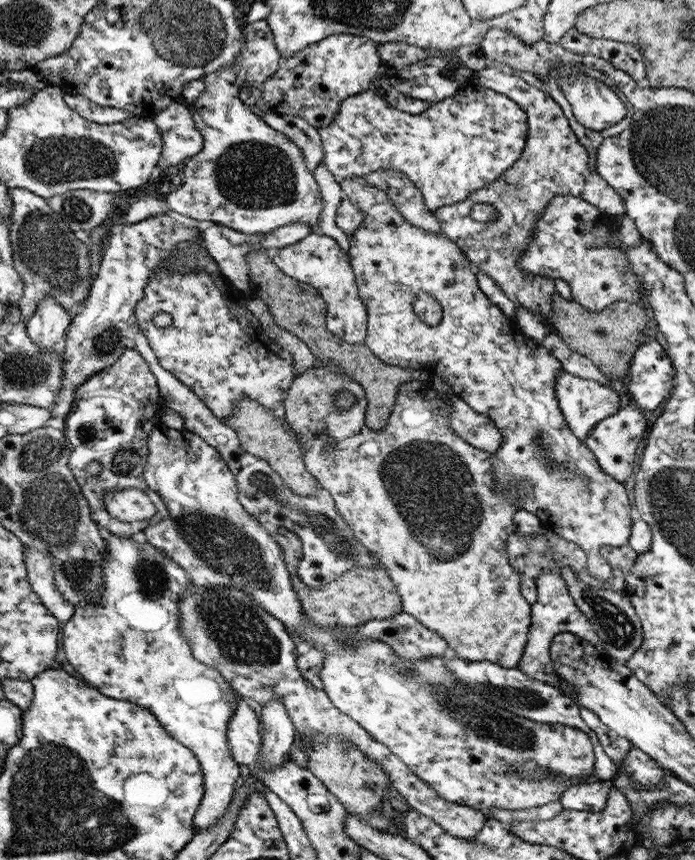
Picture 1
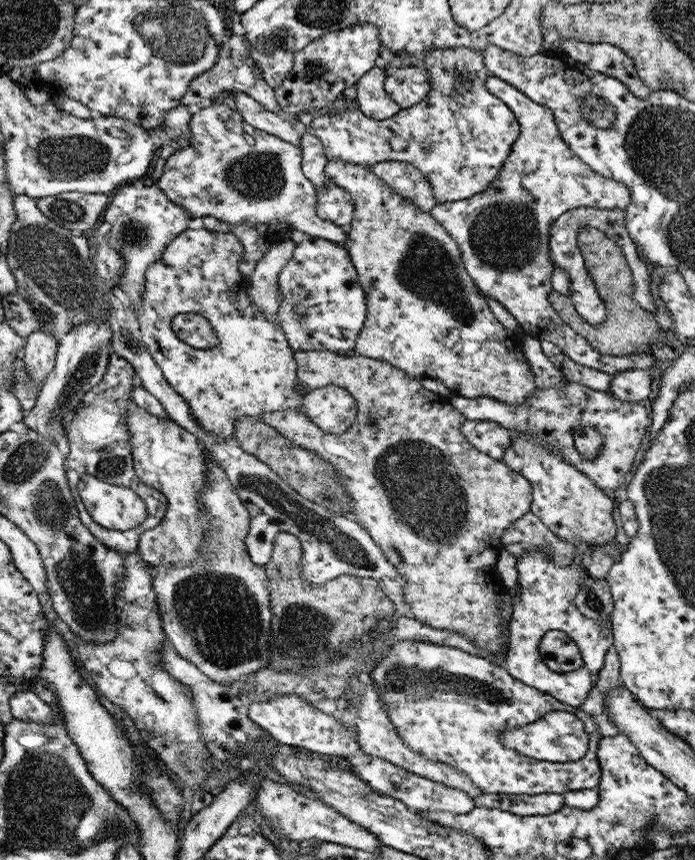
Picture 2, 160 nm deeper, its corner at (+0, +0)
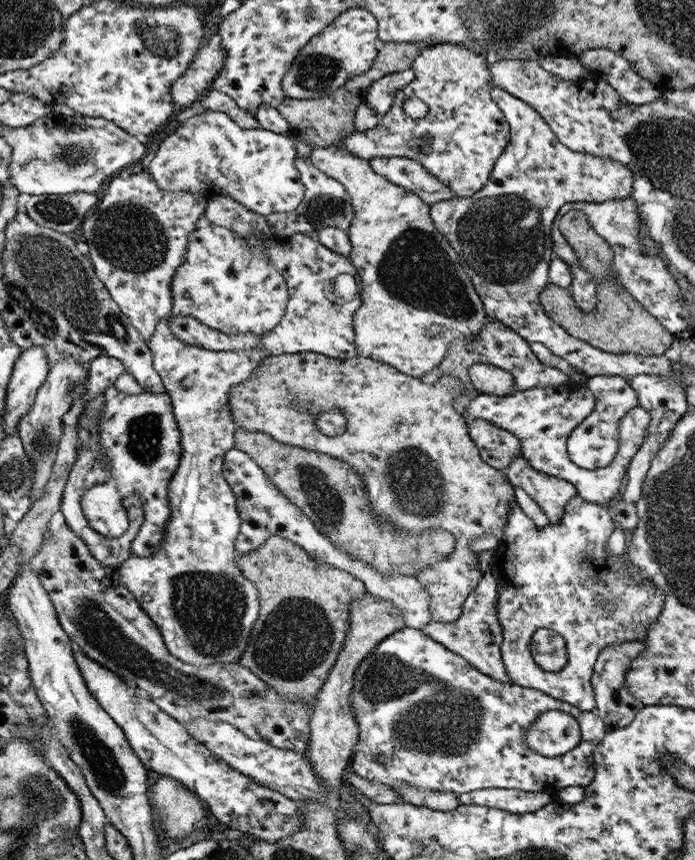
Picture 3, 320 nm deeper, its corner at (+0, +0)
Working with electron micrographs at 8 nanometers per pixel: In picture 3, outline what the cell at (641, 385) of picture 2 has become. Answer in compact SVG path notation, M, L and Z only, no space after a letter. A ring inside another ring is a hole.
M593 376L589 377L586 386L596 396L596 408L588 417L573 430L568 440L569 457L580 467L586 470L604 468L614 460L620 440L621 418L638 406L638 395L630 387L628 378L623 376Z

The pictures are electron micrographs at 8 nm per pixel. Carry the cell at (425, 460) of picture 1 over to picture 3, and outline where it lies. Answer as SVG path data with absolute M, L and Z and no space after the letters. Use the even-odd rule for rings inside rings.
M298 352L296 354L279 354L272 355L265 358L257 369L253 370L253 375L248 382L242 382L240 386L236 386L230 390L229 409L233 414L233 421L237 426L241 426L248 432L263 432L269 434L272 438L277 439L282 444L288 444L296 447L303 448L304 450L312 450L317 453L327 454L334 458L343 460L346 464L350 465L353 469L359 470L362 477L364 492L369 494L370 506L379 517L389 518L394 522L396 530L402 530L404 533L412 532L419 534L422 530L443 529L450 533L457 539L453 551L438 563L427 564L421 572L414 574L422 585L426 586L426 590L431 596L429 607L431 615L436 622L454 622L461 616L462 609L466 604L466 600L470 593L477 588L478 582L484 577L484 572L478 566L478 553L471 549L471 544L485 534L500 535L504 528L506 528L507 514L511 509L511 502L515 502L515 492L513 483L509 481L505 475L504 469L496 469L489 465L482 457L480 450L476 443L470 438L469 427L466 418L458 414L456 409L456 400L460 395L465 394L463 388L458 384L458 377L454 375L442 375L442 380L428 386L422 382L420 378L414 378L407 374L402 374L402 371L396 370L384 362L366 358L360 355L349 359L330 358L324 354L316 354L309 352ZM330 408L339 408L346 417L346 430L338 436L328 436L322 434L319 428L312 423L312 418L315 418L317 412L329 410Z

